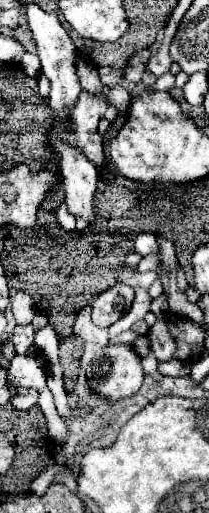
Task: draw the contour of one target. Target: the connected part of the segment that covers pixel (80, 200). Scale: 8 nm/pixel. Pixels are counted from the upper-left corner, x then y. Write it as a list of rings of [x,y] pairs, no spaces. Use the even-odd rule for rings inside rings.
[[[55,141],[55,145],[61,157],[59,171],[63,175],[65,185],[65,205],[73,217],[93,225],[95,223],[93,195],[97,189],[97,167],[85,157],[81,157],[77,149],[69,149],[59,141]]]

